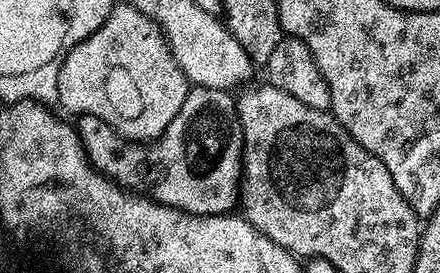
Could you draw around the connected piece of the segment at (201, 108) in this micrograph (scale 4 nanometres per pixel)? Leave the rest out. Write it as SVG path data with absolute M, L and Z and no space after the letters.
M190 87L183 106L179 106L179 114L171 118L171 126L167 126L161 137L152 142L127 140L107 126L103 118L94 116L76 117L75 127L94 170L104 172L121 188L128 188L150 200L196 216L223 216L238 207L245 143L241 137L241 123L237 120L234 97L226 89Z

